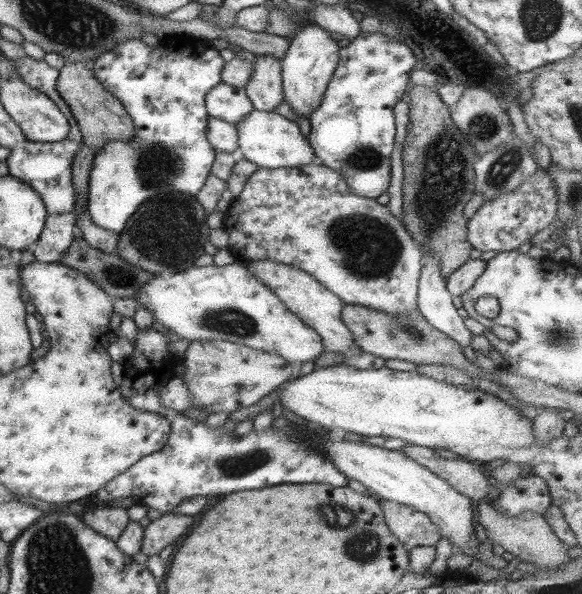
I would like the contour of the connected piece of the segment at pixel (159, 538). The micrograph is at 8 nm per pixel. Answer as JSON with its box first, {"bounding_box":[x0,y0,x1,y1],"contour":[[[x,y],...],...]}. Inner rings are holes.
{"bounding_box":[140,512,194,557],"contour":[[[193,512],[186,514],[163,514],[158,521],[151,522],[143,531],[140,551],[148,557],[159,555],[164,547],[175,544],[178,538],[194,523]]]}

